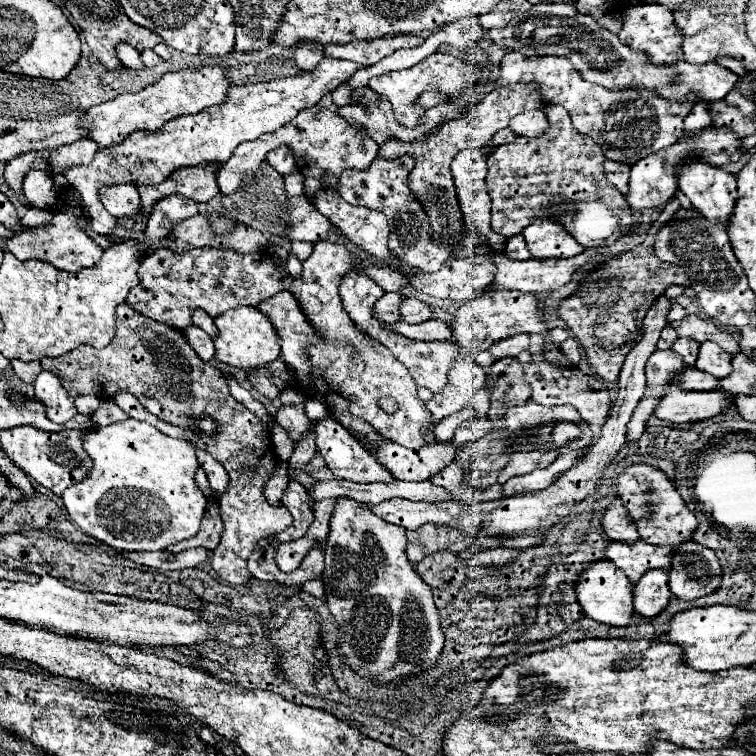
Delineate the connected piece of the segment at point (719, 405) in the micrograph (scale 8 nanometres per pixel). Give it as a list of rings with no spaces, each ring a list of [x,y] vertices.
[[[673,388],[659,400],[653,416],[675,424],[705,420],[723,412],[731,404],[731,400],[733,400],[731,394],[719,394],[715,390],[687,392]]]

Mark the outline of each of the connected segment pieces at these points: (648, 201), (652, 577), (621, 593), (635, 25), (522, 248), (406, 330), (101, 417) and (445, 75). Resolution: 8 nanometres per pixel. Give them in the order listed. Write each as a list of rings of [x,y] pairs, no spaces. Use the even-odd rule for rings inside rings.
[[[679,140],[667,150],[645,156],[631,168],[629,192],[625,194],[625,200],[633,210],[661,206],[675,194],[677,184],[673,166],[687,148],[691,148],[691,144],[683,144],[683,140]]]
[[[659,568],[647,570],[633,588],[635,612],[645,618],[653,618],[667,606],[671,596],[673,594],[667,588],[667,572]]]
[[[595,560],[587,564],[587,568],[579,572],[577,580],[573,582],[573,592],[583,608],[583,614],[593,618],[595,622],[609,624],[609,626],[627,626],[633,616],[631,582],[611,560]]]
[[[645,4],[645,6],[629,8],[629,12],[625,14],[623,28],[619,32],[619,40],[623,40],[623,44],[627,44],[633,50],[647,52],[655,64],[671,64],[681,58],[679,28],[675,28],[671,10],[667,10],[663,6],[647,6]]]
[[[517,234],[513,238],[507,238],[503,254],[507,258],[511,258],[511,260],[529,260],[531,258],[531,254],[527,252],[527,246],[525,246],[525,240],[523,240],[521,234]]]
[[[425,320],[419,324],[407,324],[407,322],[397,322],[397,324],[387,324],[391,332],[397,332],[409,340],[451,340],[451,328],[441,322],[441,320]]]
[[[103,400],[99,404],[99,408],[93,412],[93,424],[97,428],[109,426],[111,422],[119,422],[119,420],[125,420],[125,418],[127,418],[127,414],[121,408],[117,408],[111,400]]]
[[[435,52],[429,58],[425,58],[423,62],[407,68],[407,70],[399,70],[399,72],[387,72],[377,76],[375,80],[369,80],[369,88],[383,94],[391,104],[393,104],[393,112],[397,116],[397,120],[401,124],[405,124],[407,128],[413,128],[415,124],[419,124],[421,116],[423,116],[423,108],[415,106],[415,98],[421,92],[427,90],[439,90],[445,92],[447,96],[457,96],[463,94],[465,90],[469,90],[479,78],[481,78],[481,64],[471,64],[471,62],[463,62],[461,58],[455,58],[451,54],[443,54],[443,52]]]

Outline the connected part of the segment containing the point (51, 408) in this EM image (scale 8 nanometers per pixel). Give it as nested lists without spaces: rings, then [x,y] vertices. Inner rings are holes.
[[[41,372],[35,380],[35,396],[47,404],[47,416],[53,422],[65,424],[77,414],[73,398],[67,394],[59,376],[53,372]]]

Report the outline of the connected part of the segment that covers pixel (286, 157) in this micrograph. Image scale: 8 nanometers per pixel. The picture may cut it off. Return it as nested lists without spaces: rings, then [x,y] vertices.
[[[279,146],[275,150],[271,150],[267,154],[267,162],[281,174],[281,176],[287,176],[287,174],[293,174],[297,172],[297,164],[295,164],[295,158],[293,158],[293,152],[289,146]]]

